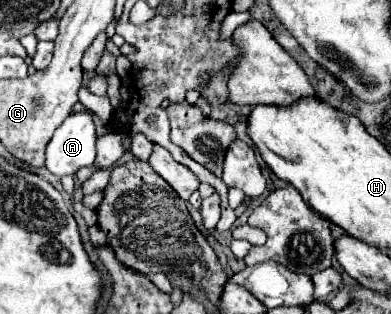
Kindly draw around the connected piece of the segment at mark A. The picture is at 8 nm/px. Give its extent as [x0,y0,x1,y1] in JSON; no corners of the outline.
[46,112,96,176]

